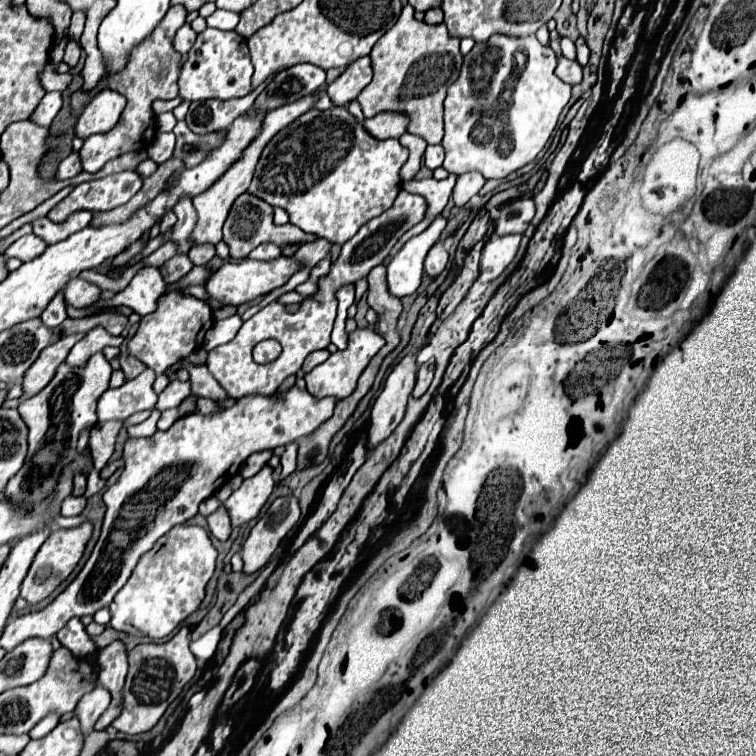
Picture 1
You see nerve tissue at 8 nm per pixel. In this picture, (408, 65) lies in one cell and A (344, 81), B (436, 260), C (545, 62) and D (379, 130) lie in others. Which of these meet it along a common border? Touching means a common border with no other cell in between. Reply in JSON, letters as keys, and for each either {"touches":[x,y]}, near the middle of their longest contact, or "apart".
{"A":{"touches":[371,78]},"B":"apart","C":{"touches":[444,99]},"D":{"touches":[393,111]}}

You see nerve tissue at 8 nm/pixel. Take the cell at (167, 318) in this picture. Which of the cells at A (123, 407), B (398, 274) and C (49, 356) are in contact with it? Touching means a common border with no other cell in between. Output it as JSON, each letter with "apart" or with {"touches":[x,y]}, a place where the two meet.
{"A":{"touches":[154,379]},"B":"apart","C":"apart"}

